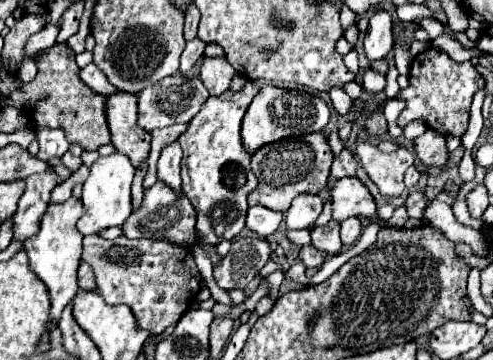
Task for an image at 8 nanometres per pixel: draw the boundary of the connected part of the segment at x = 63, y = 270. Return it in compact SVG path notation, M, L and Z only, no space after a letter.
M71 197L65 203L51 203L47 207L47 211L43 213L37 235L23 241L23 247L25 247L27 257L29 257L29 269L45 283L49 297L51 297L51 313L49 313L51 325L59 323L63 309L71 303L71 299L79 291L79 287L77 287L77 267L79 267L79 261L81 261L83 235L79 235L75 223L81 215L83 215L83 205L75 197Z

